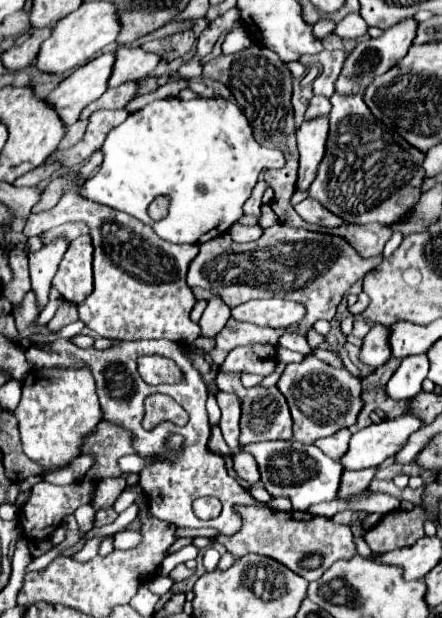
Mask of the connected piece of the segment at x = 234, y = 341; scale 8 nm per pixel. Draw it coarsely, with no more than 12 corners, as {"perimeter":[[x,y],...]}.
{"perimeter":[[230,317],[216,334],[216,366],[236,346],[276,346],[286,330]]}

